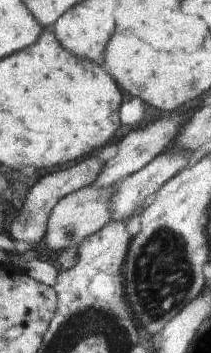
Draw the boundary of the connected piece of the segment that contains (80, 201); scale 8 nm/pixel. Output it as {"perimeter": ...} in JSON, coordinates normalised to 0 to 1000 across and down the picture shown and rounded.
{"perimeter":[[[545,524],[469,530],[469,535],[422,527],[313,555],[246,595],[227,623],[223,666],[204,674],[194,700],[232,711],[294,714],[322,703],[365,703],[393,677],[488,649],[526,623],[517,569],[536,541],[545,541]]]}

